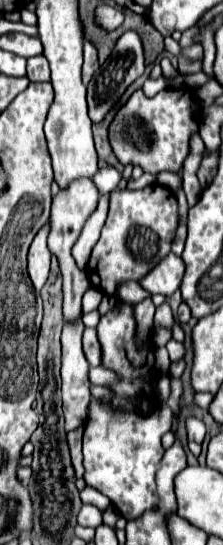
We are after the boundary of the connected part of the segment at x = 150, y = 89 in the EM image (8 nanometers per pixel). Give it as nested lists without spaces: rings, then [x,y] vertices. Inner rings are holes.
[[[163,74],[159,76],[159,78],[147,78],[145,80],[145,84],[143,84],[143,92],[145,92],[145,96],[155,96],[157,92],[161,92],[161,90],[165,90],[167,86],[169,86],[169,78],[165,78]]]

